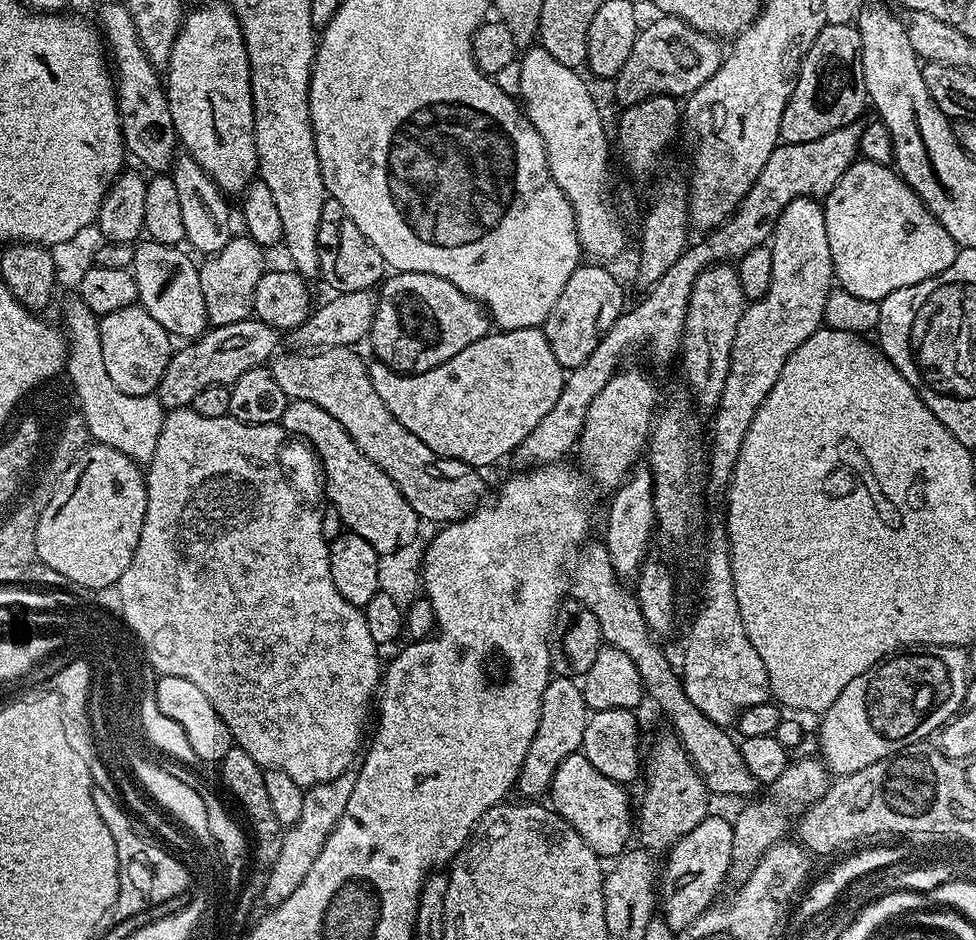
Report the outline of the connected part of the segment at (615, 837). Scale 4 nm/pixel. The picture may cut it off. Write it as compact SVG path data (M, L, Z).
M579 751L562 758L562 766L554 770L550 806L582 834L582 842L586 842L596 856L616 858L629 847L628 839L634 836L634 800L628 797L628 791L625 785L594 770L583 751Z

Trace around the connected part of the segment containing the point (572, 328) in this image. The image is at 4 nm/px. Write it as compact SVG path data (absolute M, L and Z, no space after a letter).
M584 262L570 274L570 282L566 282L566 290L562 290L562 298L554 302L554 310L550 310L542 327L550 342L550 350L554 350L554 358L566 370L582 366L590 354L594 354L594 346L602 342L602 338L614 326L621 312L625 311L624 292L620 284L607 272L607 267L596 262Z

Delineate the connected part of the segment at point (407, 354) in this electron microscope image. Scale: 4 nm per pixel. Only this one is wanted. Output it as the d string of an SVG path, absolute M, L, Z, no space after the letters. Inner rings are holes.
M396 272L379 285L374 326L370 337L372 356L395 372L425 372L450 362L466 346L490 331L488 309L462 294L454 282L421 272Z

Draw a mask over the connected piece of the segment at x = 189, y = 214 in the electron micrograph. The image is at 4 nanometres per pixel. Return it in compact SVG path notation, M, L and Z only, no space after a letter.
M187 154L177 155L172 161L170 175L178 190L178 203L182 209L187 247L193 253L204 252L205 257L215 256L226 246L226 242L232 240L234 235L232 216L228 213L227 202L224 201L227 200L225 193L221 192L219 186L213 182L210 174L202 170L202 166L198 166L198 162L194 162L194 158Z

